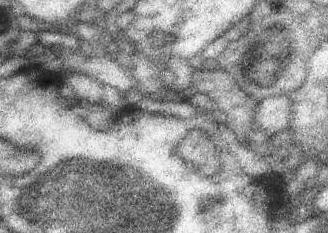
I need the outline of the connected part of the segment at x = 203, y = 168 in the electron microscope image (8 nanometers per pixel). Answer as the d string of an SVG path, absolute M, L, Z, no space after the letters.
M194 129L181 138L176 152L204 176L215 175L220 168L219 152L204 131Z

